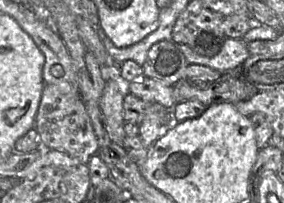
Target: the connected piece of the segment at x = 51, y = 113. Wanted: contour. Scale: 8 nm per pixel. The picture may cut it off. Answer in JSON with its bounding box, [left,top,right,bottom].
[34,77,98,165]

